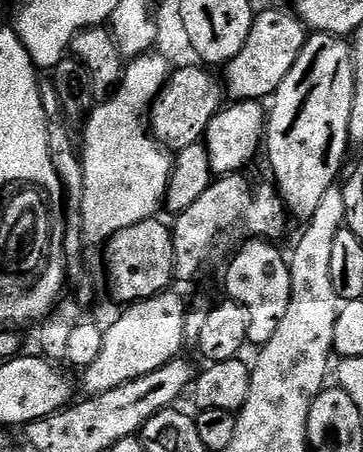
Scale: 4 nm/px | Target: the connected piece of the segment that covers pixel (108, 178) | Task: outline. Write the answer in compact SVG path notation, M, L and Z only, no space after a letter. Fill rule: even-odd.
M163 56L138 57L126 66L122 82L114 90L112 97L115 98L104 105L103 102L96 104L93 110L95 153L84 152L81 157L86 173L83 217L88 242L106 243L127 227L152 220L164 204L173 157L149 132L145 118L172 72Z

